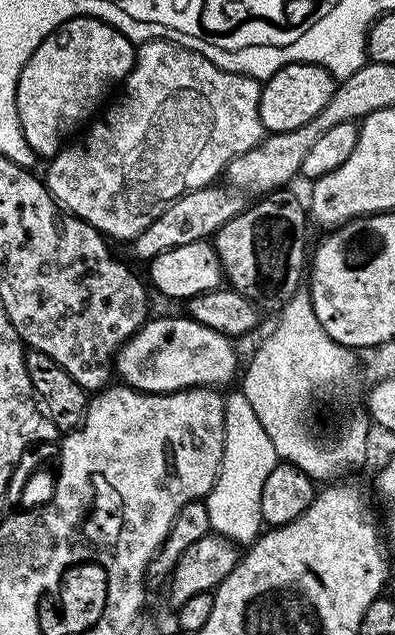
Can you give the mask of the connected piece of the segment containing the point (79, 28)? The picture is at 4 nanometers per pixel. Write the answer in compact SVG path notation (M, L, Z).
M72 17L56 28L38 47L38 51L30 55L18 79L18 119L22 119L22 135L26 135L28 147L41 159L55 157L65 144L64 136L83 121L91 122L101 108L100 100L108 92L111 94L136 66L136 50L137 46L127 35L96 17Z

